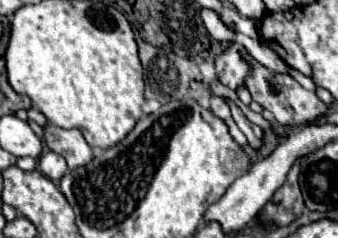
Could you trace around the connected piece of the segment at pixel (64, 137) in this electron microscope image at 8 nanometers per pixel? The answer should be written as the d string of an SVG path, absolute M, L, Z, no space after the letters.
M46 123L42 141L48 145L48 149L62 155L70 169L76 169L76 167L92 161L92 149L84 141L84 137L78 129L62 129L62 127L54 127L54 125Z

